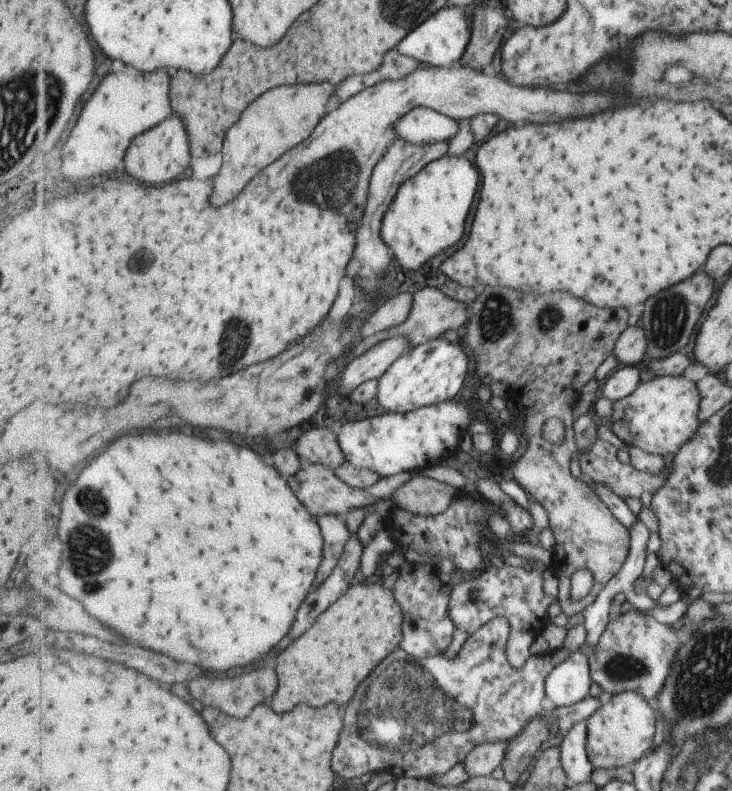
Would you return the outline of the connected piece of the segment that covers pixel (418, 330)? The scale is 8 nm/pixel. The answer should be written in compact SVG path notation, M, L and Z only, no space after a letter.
M431 287L420 290L414 294L413 308L407 322L404 322L401 326L390 328L377 334L371 334L361 339L358 342L358 346L354 347L353 356L359 357L369 349L372 349L372 346L375 346L377 343L393 337L407 337L412 346L416 347L428 340L441 336L441 334L447 332L447 330L457 332L457 328L461 328L461 326L469 320L467 306L468 304L463 304L463 302L449 298L449 296L443 292L442 287Z

